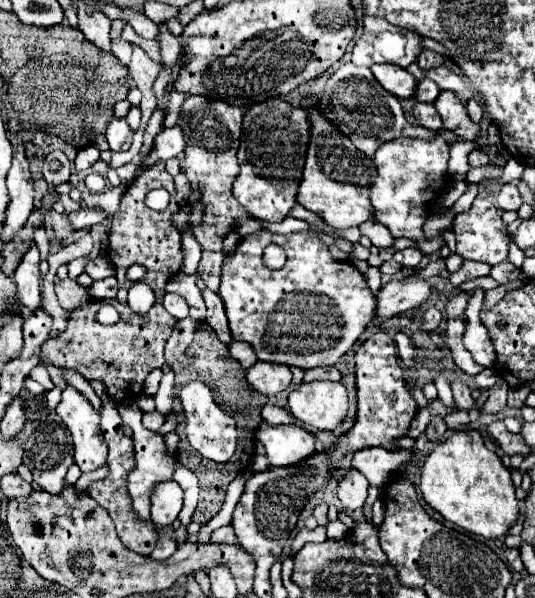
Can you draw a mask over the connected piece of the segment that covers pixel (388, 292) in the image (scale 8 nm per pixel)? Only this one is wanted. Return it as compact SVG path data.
M416 277L394 279L384 283L380 291L374 295L376 315L372 323L380 327L384 321L422 305L430 297L430 293L432 293L432 285Z

